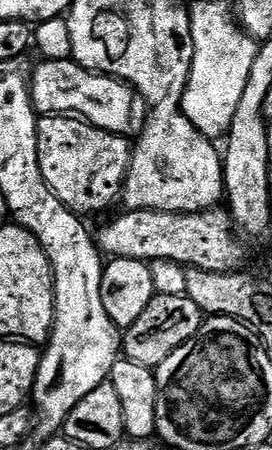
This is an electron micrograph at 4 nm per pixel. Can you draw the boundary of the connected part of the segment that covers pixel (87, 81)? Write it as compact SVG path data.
M40 60L32 71L32 107L40 116L75 116L111 134L127 135L132 126L134 91L127 82L97 74L74 60Z

